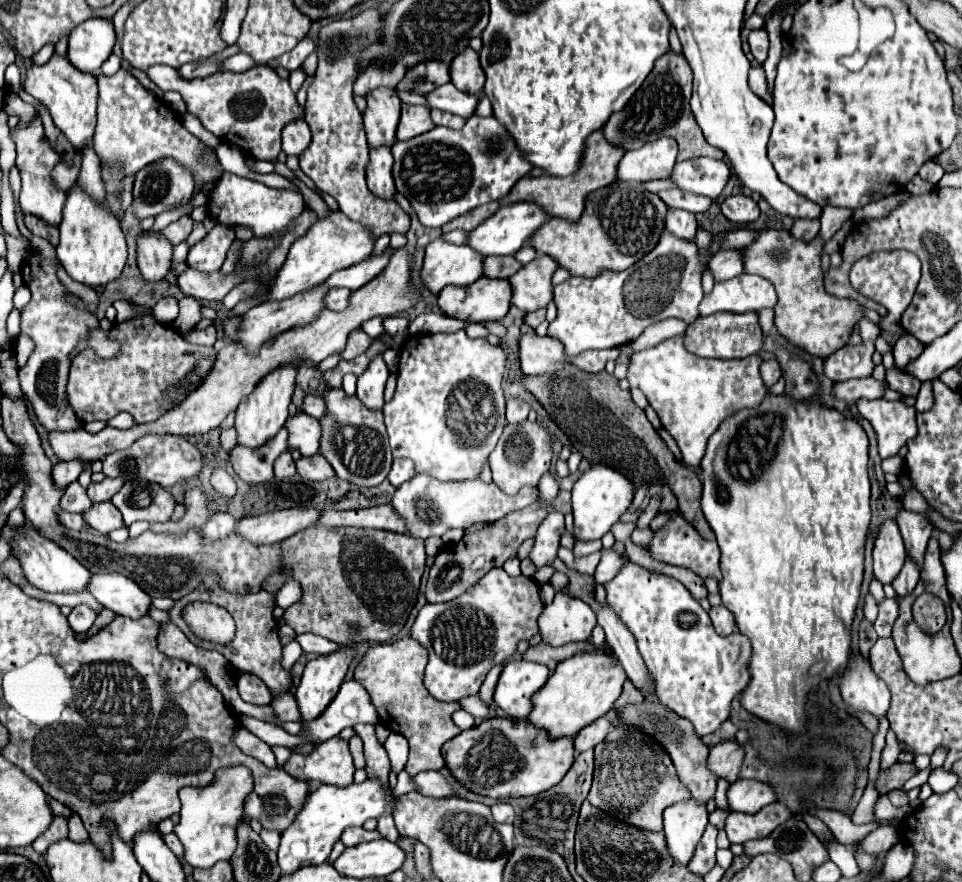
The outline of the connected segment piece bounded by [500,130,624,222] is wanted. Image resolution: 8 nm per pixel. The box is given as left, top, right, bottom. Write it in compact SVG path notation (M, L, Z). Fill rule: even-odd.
M596 130L586 138L582 162L580 162L578 172L574 172L574 176L550 176L550 174L524 176L522 180L518 180L518 184L514 184L514 192L510 190L508 196L500 200L500 204L508 206L508 204L516 204L516 202L532 202L532 204L540 206L550 218L562 218L562 220L576 222L582 214L586 194L598 190L606 184L616 182L616 166L622 156L624 156L624 152L620 148L614 148L612 144L608 144L606 138L602 136L602 132Z

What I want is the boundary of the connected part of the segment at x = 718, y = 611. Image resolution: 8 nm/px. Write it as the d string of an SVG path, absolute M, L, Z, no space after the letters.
M724 606L712 608L710 610L710 618L712 618L712 624L714 624L716 632L722 634L722 636L728 636L728 634L732 634L736 630L736 620L734 620L732 612L726 610Z

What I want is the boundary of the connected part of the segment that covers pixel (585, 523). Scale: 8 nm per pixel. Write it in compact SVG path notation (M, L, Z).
M592 464L572 488L572 508L574 508L574 534L576 540L598 540L602 538L614 522L630 508L634 498L632 480L608 464Z

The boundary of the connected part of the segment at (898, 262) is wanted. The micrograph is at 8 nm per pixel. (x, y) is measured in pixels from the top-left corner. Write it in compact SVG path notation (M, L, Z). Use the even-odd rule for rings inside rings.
M892 250L892 252L876 252L860 258L852 270L850 270L850 282L852 286L864 294L866 298L882 304L888 313L884 316L880 328L888 332L900 334L902 328L898 324L904 310L912 302L912 296L916 292L916 284L920 280L920 260L908 250Z

